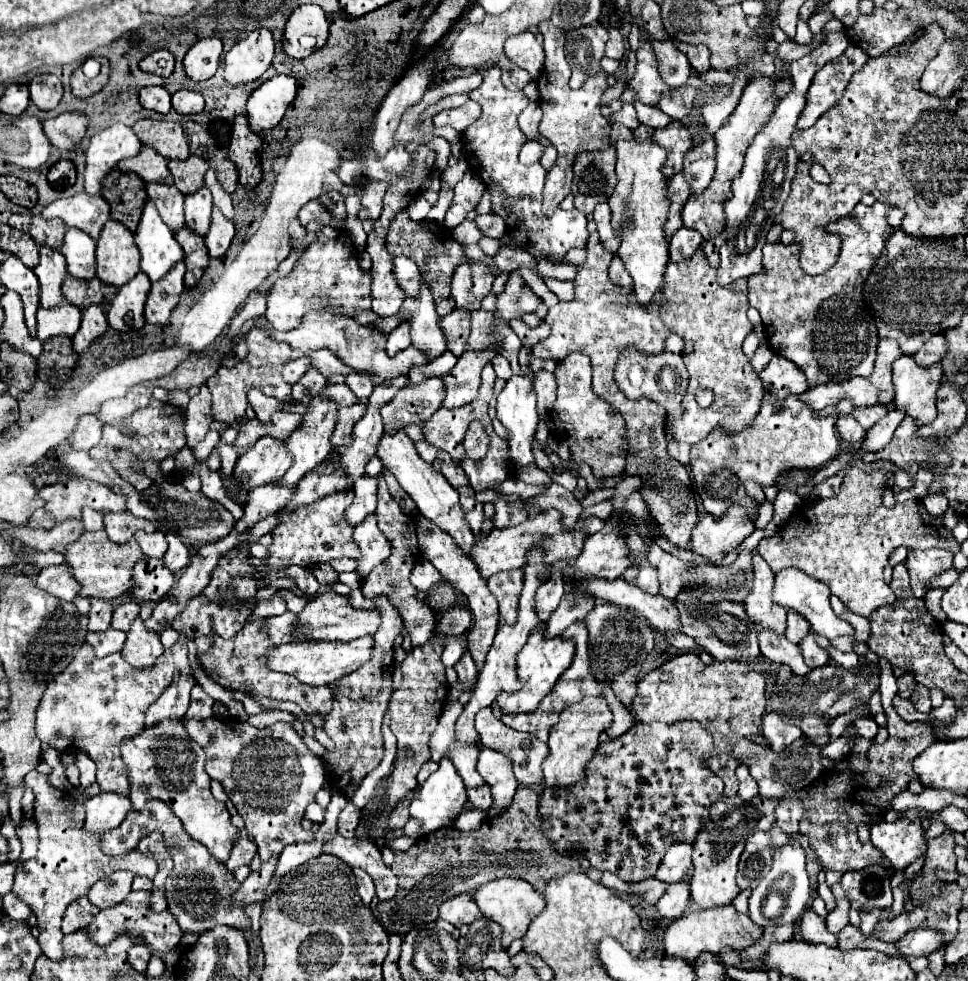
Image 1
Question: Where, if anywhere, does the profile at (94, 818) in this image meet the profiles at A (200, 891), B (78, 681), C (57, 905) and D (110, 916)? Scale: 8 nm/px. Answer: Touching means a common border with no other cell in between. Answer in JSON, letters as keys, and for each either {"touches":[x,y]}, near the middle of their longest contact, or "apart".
{"A":{"touches":[119,823]},"B":{"touches":[115,792]},"C":{"touches":[83,823]},"D":"apart"}

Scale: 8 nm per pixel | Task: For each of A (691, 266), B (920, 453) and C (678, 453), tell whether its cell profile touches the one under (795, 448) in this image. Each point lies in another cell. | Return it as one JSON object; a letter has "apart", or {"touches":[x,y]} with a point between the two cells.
{"A":{"touches":[737,431]},"B":"apart","C":{"touches":[690,457]}}

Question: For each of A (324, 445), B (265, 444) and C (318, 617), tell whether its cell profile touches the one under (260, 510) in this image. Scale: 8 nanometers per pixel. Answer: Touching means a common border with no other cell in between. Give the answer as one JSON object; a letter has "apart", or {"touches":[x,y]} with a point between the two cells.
{"A":{"touches":[283,485]},"B":{"touches":[261,486]},"C":"apart"}

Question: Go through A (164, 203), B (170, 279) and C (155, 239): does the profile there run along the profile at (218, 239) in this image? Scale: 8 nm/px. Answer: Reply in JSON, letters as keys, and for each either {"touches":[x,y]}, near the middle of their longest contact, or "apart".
{"A":"apart","B":"apart","C":"apart"}

